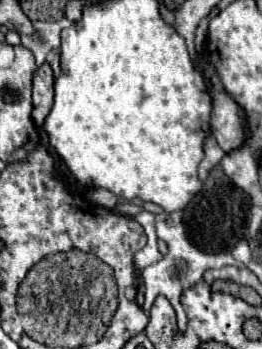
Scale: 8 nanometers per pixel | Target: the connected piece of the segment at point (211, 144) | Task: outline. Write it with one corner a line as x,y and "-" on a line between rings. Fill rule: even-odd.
210,135
206,141
204,141
204,159
200,163
200,171
198,171
198,177
200,181
206,181
208,173
212,171
212,167
224,157
224,151
220,149
220,145
216,143
216,139

